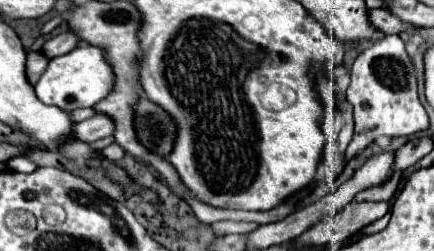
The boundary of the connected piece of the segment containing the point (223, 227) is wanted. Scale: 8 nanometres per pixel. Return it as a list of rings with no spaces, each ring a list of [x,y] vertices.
[[[218,221],[212,225],[216,233],[220,235],[228,235],[228,233],[250,233],[252,229],[256,229],[256,223],[232,223],[232,221]]]

